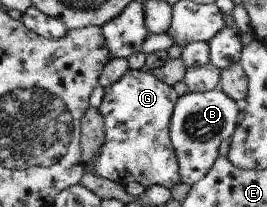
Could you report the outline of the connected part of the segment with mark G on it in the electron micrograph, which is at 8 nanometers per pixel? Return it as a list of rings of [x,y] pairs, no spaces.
[[[128,70],[115,84],[104,90],[104,98],[99,112],[104,118],[104,143],[96,159],[91,164],[92,171],[105,180],[115,181],[125,186],[129,182],[139,182],[145,189],[153,185],[172,189],[180,182],[178,160],[169,138],[169,121],[178,99],[171,85],[165,84],[151,71]]]

